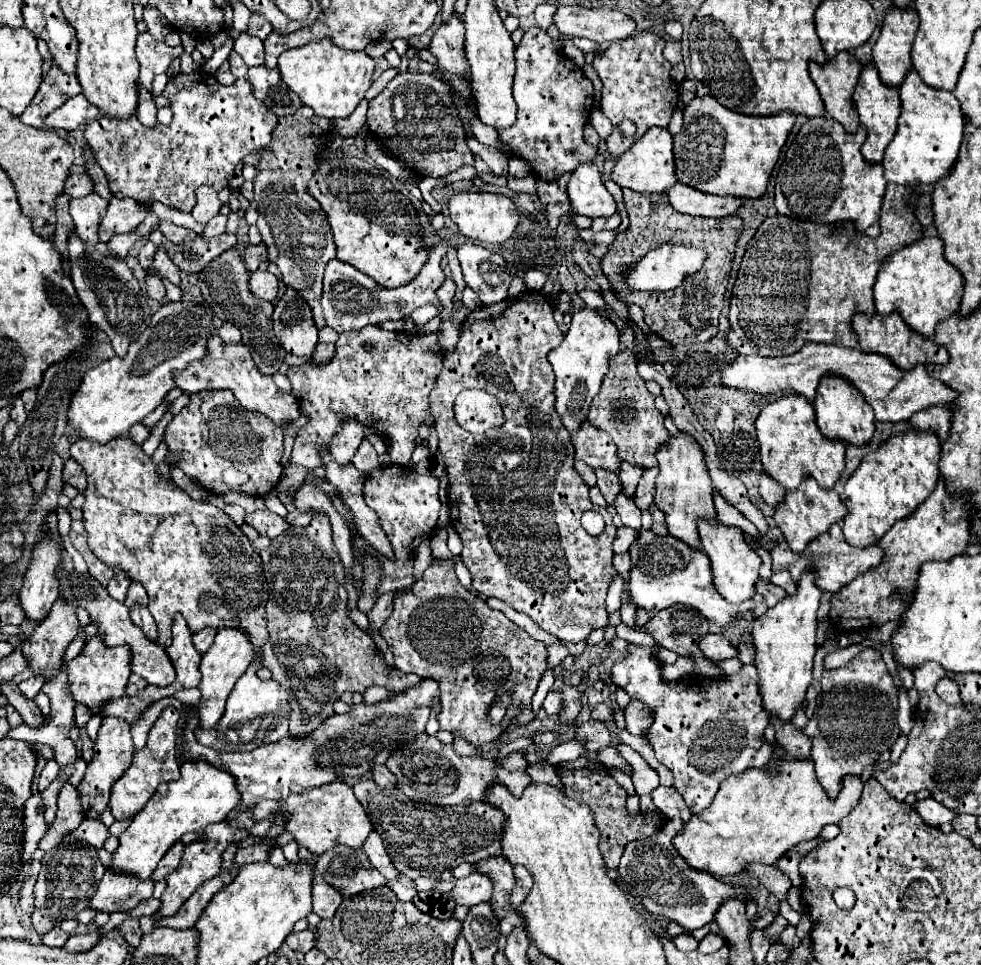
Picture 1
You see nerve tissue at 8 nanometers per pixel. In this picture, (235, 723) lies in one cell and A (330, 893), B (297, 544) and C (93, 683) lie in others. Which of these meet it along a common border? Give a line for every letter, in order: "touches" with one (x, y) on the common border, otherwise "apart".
A: apart
B: touches (287, 702)
C: apart

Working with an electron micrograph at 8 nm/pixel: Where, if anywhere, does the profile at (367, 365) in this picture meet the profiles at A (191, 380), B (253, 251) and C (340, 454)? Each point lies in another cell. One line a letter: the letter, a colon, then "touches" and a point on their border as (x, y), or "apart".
A: touches (298, 403)
B: apart
C: touches (342, 425)

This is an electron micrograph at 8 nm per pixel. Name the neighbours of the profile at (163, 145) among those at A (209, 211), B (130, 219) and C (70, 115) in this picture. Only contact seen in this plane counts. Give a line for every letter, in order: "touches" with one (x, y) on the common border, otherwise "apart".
A: touches (197, 190)
B: touches (132, 198)
C: touches (92, 119)

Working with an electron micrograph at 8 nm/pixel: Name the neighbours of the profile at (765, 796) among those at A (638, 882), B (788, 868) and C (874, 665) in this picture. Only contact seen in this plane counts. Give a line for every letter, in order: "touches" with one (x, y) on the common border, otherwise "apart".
A: touches (686, 860)
B: touches (792, 847)
C: touches (823, 787)

